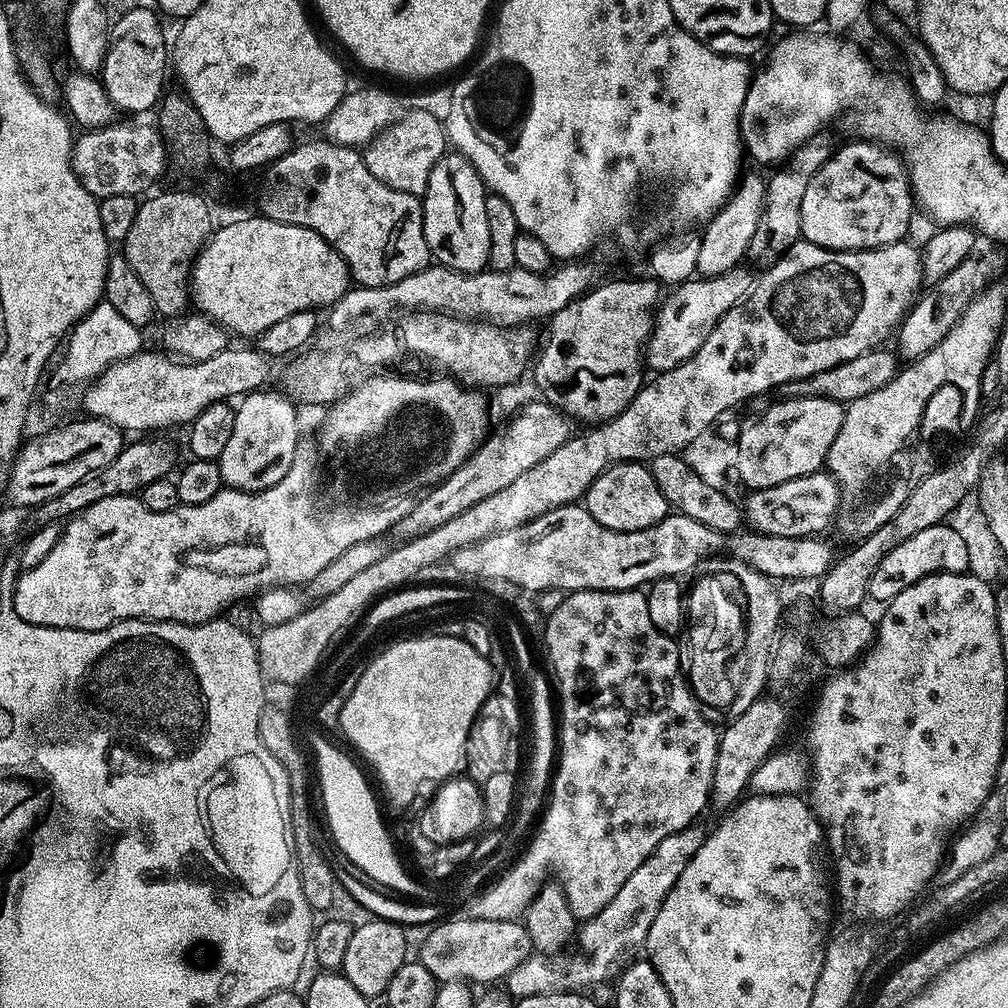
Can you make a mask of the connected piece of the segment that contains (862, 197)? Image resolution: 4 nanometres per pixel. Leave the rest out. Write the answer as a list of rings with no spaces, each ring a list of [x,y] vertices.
[[[856,138],[853,144],[848,144],[845,148],[837,147],[828,161],[810,178],[810,186],[806,186],[806,195],[802,197],[802,236],[823,248],[878,248],[881,244],[896,244],[909,235],[907,232],[912,224],[912,208],[914,209],[914,193],[903,159],[883,143],[873,142],[868,138]]]

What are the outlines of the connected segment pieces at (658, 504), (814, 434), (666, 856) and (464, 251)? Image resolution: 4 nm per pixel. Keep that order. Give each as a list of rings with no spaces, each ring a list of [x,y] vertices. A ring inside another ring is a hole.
[[[640,462],[609,466],[590,486],[586,507],[590,515],[602,526],[622,532],[641,531],[654,526],[670,512],[670,505],[662,490],[655,484],[649,469]]]
[[[794,396],[780,398],[764,412],[761,420],[756,420],[740,436],[736,444],[736,460],[734,456],[734,472],[740,475],[745,489],[769,488],[782,482],[790,482],[790,478],[811,476],[825,467],[830,446],[834,446],[834,438],[838,438],[838,430],[842,426],[845,405],[839,400],[822,398],[821,396]]]
[[[693,827],[685,828],[684,830],[680,831],[678,834],[671,835],[670,838],[663,839],[662,842],[659,844],[659,846],[656,847],[656,850],[654,854],[650,857],[650,859],[648,859],[646,863],[643,863],[642,866],[640,866],[638,870],[636,870],[634,874],[632,874],[630,878],[626,880],[626,882],[623,884],[622,888],[615,896],[615,898],[611,902],[609,902],[606,905],[606,907],[604,907],[603,910],[601,910],[599,914],[595,916],[594,919],[587,920],[581,925],[581,928],[579,929],[578,932],[578,942],[580,940],[580,946],[587,954],[587,957],[584,960],[580,958],[570,958],[567,960],[565,968],[558,968],[557,961],[559,961],[559,959],[557,957],[554,956],[546,957],[544,955],[539,955],[539,954],[533,955],[529,959],[524,961],[522,965],[518,966],[518,968],[516,968],[516,970],[511,972],[511,974],[506,978],[506,984],[508,984],[508,986],[506,986],[507,993],[511,997],[521,999],[525,996],[543,996],[543,995],[548,995],[550,993],[556,993],[556,992],[567,992],[567,991],[580,992],[583,990],[588,990],[588,987],[594,986],[604,981],[609,976],[614,966],[614,963],[616,963],[626,952],[638,947],[643,941],[644,943],[647,941],[647,938],[651,935],[654,918],[656,918],[657,914],[660,913],[661,907],[664,905],[665,898],[669,895],[673,886],[677,884],[678,878],[680,878],[681,875],[685,872],[685,866],[689,864],[689,862],[692,860],[695,853],[700,849],[701,845],[703,844],[703,841],[704,841],[704,834],[701,834],[701,832],[698,831],[698,828],[693,828]]]
[[[445,151],[430,170],[422,197],[424,233],[428,251],[437,265],[456,272],[482,272],[488,268],[490,226],[486,222],[486,189],[478,170],[462,153]]]

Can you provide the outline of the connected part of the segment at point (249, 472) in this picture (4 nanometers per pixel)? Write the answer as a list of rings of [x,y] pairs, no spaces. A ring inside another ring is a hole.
[[[261,390],[245,395],[239,401],[234,430],[230,430],[230,442],[226,442],[226,450],[222,450],[218,461],[227,487],[255,494],[273,488],[288,476],[290,466],[298,459],[296,443],[300,440],[300,424],[292,405],[295,403],[283,399],[271,396],[268,390]]]

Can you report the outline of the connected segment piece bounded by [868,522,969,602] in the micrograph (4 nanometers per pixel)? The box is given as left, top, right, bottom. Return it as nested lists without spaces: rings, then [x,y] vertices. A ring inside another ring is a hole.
[[[947,522],[935,524],[914,534],[914,538],[906,538],[902,546],[894,546],[894,550],[882,558],[882,566],[878,566],[878,570],[874,570],[874,578],[870,578],[868,594],[873,601],[887,602],[902,594],[902,590],[914,586],[914,582],[936,572],[968,572],[968,563],[969,551],[958,530]]]

